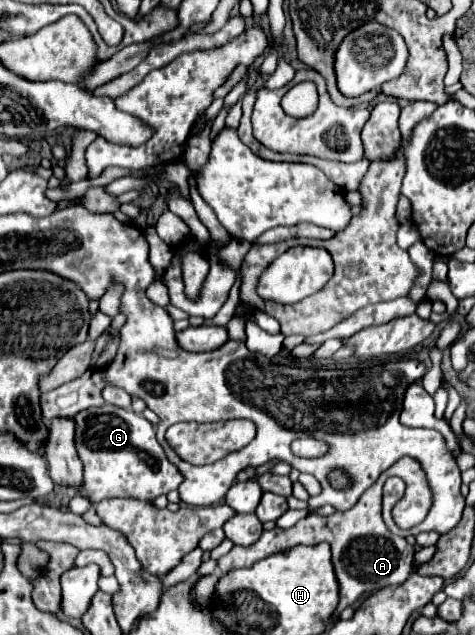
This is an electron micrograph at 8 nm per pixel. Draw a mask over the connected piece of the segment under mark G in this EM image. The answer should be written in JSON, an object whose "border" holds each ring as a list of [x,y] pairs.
{"border":[[[105,403],[101,407],[89,407],[73,419],[77,423],[75,445],[85,467],[81,497],[87,497],[93,503],[109,497],[151,501],[181,485],[183,475],[167,459],[163,447],[155,439],[155,427],[143,415]]]}

